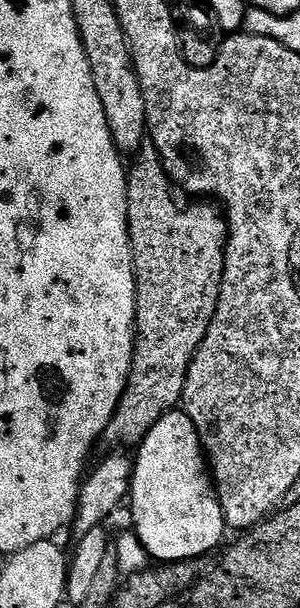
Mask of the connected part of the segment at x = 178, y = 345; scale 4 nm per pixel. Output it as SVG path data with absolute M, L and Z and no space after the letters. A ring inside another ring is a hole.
M145 144L134 155L135 158L130 159L129 169L127 170L127 227L129 228L129 240L131 241L131 255L133 256L133 268L135 269L135 355L133 356L133 364L131 365L131 374L127 377L127 387L121 396L119 406L115 410L115 415L109 420L105 431L106 441L120 442L120 447L135 448L142 442L145 435L151 431L151 426L157 424L157 420L161 420L161 416L169 410L174 410L183 401L183 389L187 383L187 373L191 367L193 356L197 352L197 348L201 344L201 340L205 340L209 324L213 320L213 316L217 312L217 304L219 303L219 289L223 283L223 269L227 263L227 219L224 211L218 205L212 204L207 200L195 200L192 206L182 206L175 199L177 195L176 187L173 185L169 175L165 172L163 161L159 155L159 149L153 144Z

